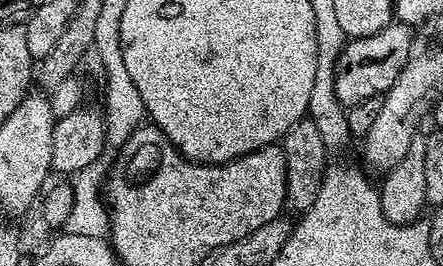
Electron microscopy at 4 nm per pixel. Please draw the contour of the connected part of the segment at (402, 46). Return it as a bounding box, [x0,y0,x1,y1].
[333,22,412,109]

